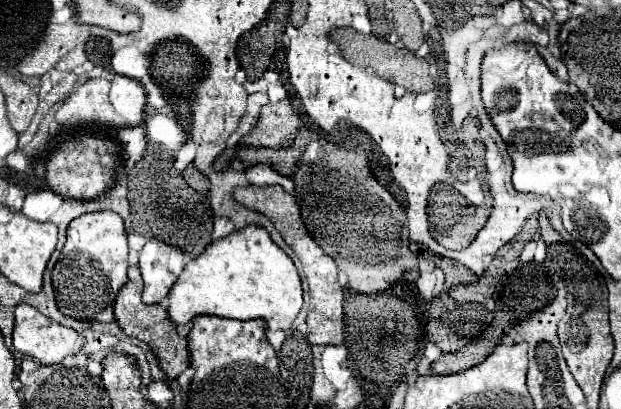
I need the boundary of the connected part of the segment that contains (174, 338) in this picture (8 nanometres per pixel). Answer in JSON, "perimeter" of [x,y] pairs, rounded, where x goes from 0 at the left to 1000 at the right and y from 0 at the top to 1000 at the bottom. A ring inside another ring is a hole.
{"perimeter":[[[209,650],[209,660],[206,660],[206,689],[193,704],[193,714],[187,724],[184,773],[187,773],[187,792],[196,802],[196,812],[203,822],[222,826],[222,831],[229,831],[229,836],[238,841],[238,851],[245,856],[245,866],[254,875],[258,900],[264,905],[264,914],[274,929],[287,924],[303,900],[303,890],[306,890],[303,836],[300,836],[300,826],[287,822],[283,797],[277,797],[267,753],[258,748],[258,743],[235,748],[229,738],[229,680],[225,680],[225,655],[222,650]]]}

